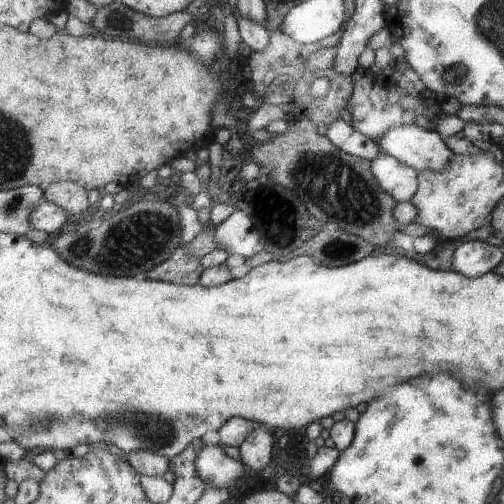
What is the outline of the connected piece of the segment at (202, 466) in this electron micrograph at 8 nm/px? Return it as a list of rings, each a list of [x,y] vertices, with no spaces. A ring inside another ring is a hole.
[[[207,444],[197,456],[199,476],[207,485],[219,486],[221,490],[235,486],[245,468],[247,465],[242,461],[235,462],[221,446]]]

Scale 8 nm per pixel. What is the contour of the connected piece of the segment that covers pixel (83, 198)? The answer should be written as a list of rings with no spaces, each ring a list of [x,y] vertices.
[[[71,181],[54,182],[45,189],[45,196],[48,202],[58,204],[71,214],[81,214],[85,210],[92,209],[89,202],[88,189],[81,183]]]

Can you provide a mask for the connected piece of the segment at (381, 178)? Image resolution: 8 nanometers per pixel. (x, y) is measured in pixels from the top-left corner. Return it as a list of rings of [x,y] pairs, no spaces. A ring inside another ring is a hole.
[[[383,152],[372,162],[373,174],[387,194],[398,202],[413,200],[419,188],[420,171]]]

